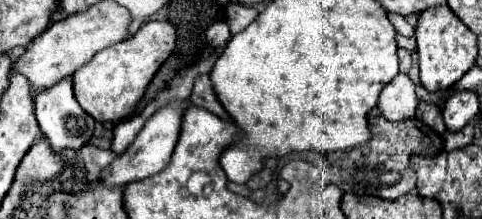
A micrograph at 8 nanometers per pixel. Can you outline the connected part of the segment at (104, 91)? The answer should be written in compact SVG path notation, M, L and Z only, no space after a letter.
M145 21L131 39L119 41L95 53L95 57L73 73L73 89L79 105L95 121L119 123L133 115L157 69L175 49L175 27L169 21Z

